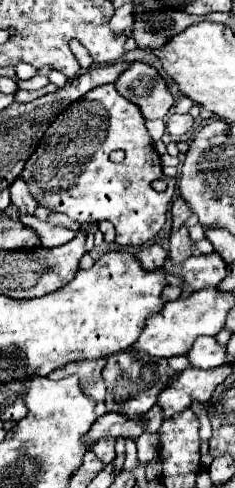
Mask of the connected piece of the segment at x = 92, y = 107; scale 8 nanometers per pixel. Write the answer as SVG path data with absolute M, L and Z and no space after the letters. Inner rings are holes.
M113 83L95 87L91 93L83 95L79 101L71 103L45 131L41 145L37 147L37 169L25 167L21 177L27 181L31 195L39 205L69 215L71 219L89 225L99 221L111 221L115 225L115 242L121 247L139 247L153 239L165 225L169 203L175 195L175 179L169 179L169 189L157 193L151 183L155 179L167 179L161 167L161 157L153 147L153 139L145 129L145 119L137 105L121 97ZM121 149L125 151L125 161L113 163L109 153Z

